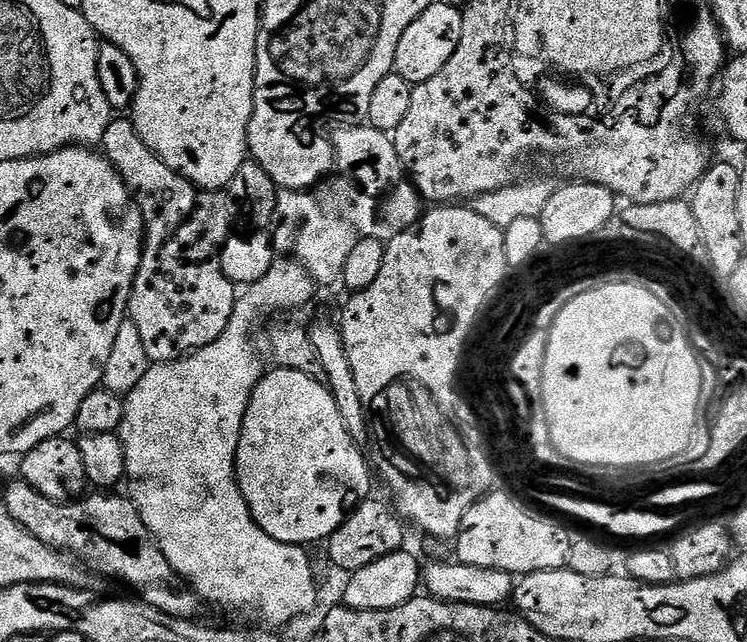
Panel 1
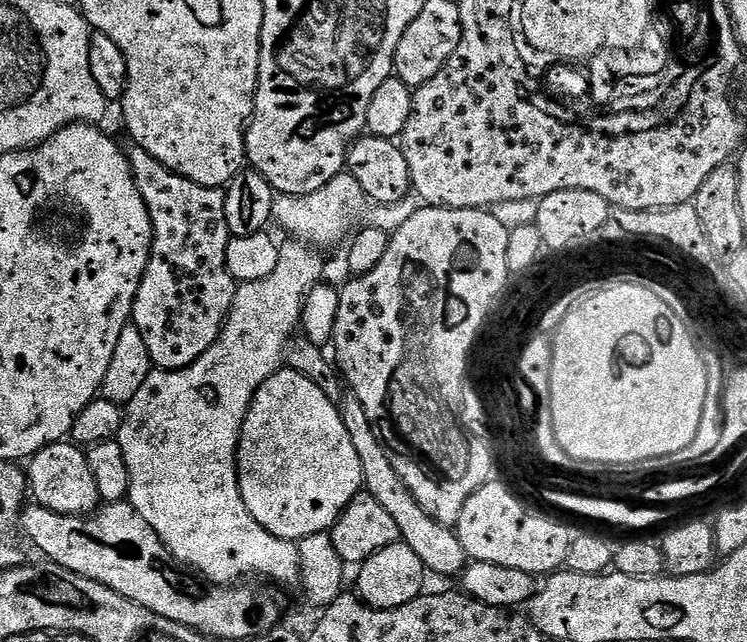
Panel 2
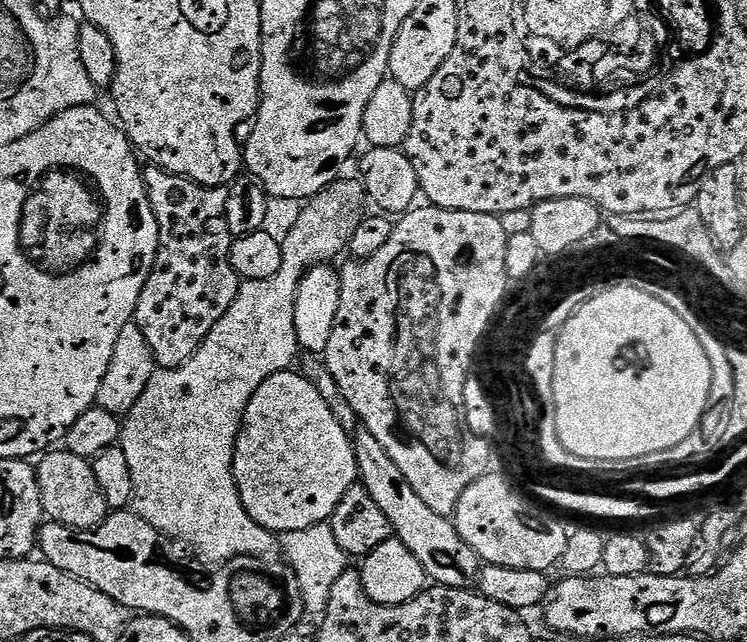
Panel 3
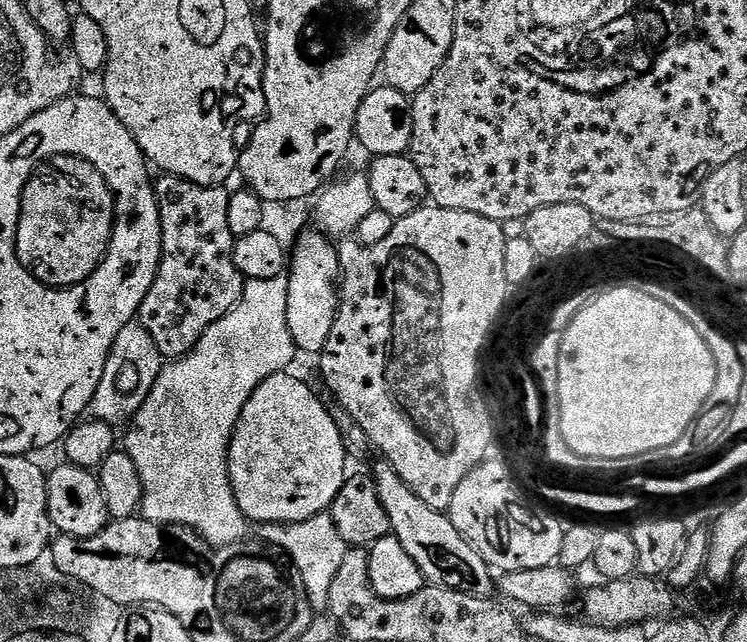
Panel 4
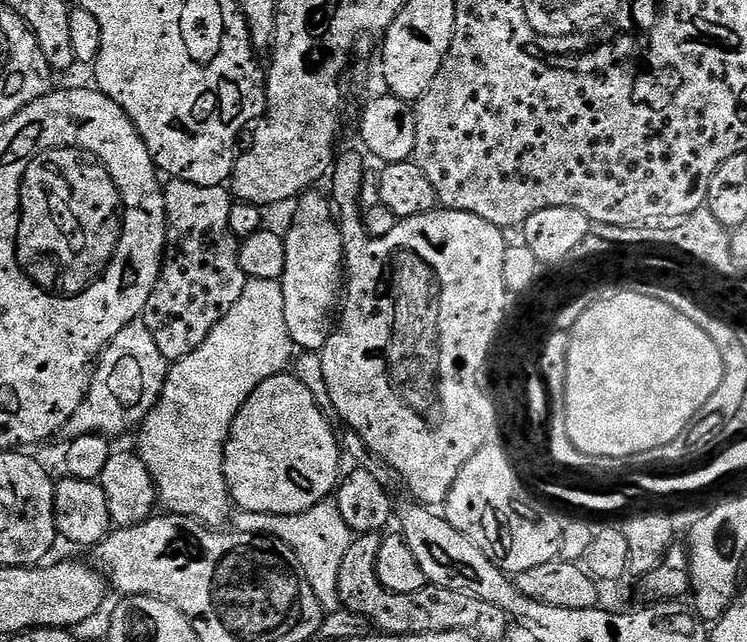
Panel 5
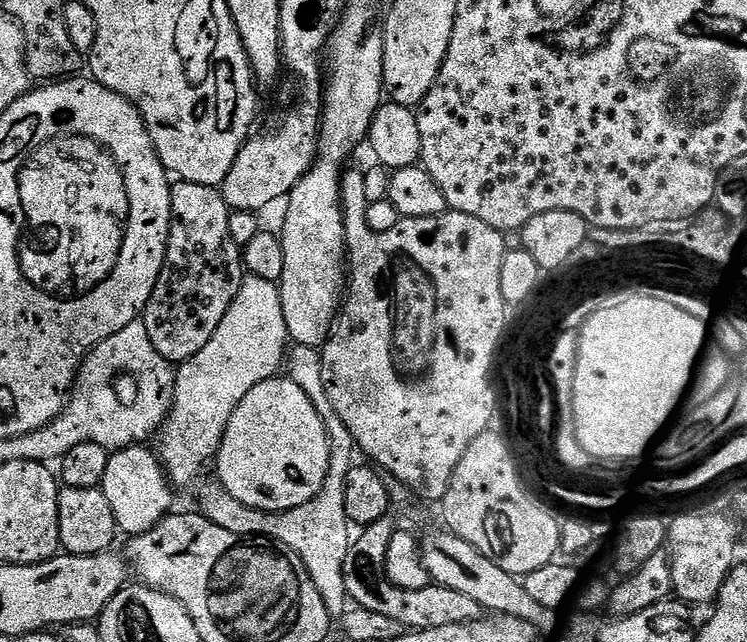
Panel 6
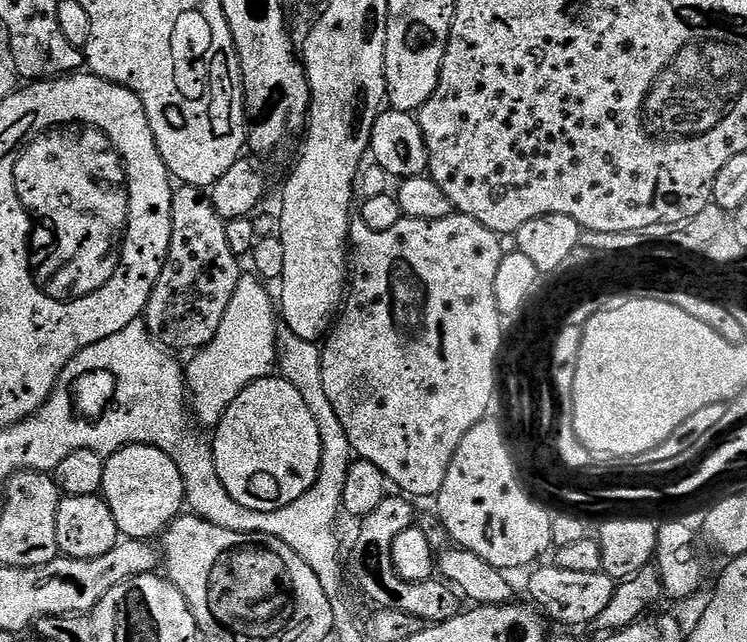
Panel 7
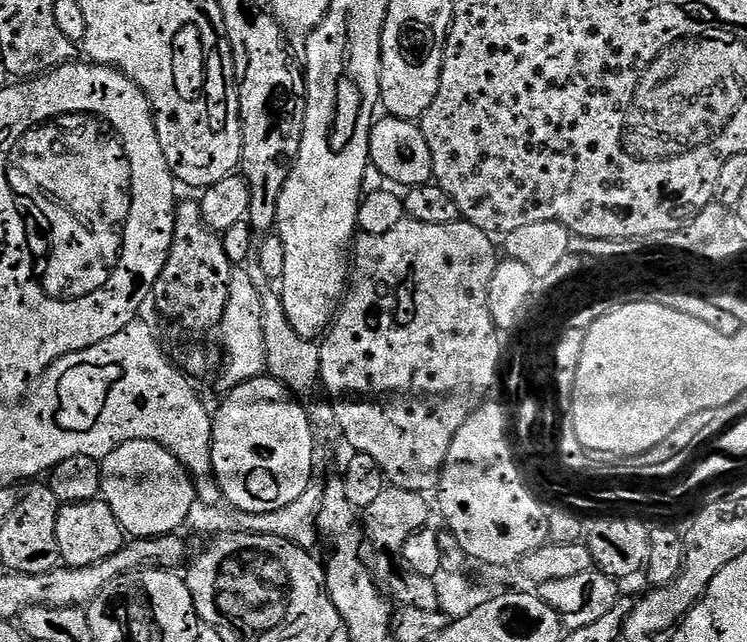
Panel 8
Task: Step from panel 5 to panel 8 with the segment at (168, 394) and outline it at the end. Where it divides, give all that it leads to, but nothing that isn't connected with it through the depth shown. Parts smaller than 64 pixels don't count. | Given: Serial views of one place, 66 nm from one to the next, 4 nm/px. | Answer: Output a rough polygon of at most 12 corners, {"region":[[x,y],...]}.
{"region":[[233,271],[218,325],[231,390],[266,368],[261,285]]}

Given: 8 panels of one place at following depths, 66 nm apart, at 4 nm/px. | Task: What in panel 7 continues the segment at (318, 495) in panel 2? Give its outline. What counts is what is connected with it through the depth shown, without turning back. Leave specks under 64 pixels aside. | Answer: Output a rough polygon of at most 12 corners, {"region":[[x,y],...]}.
{"region":[[279,375],[243,388],[210,443],[250,510],[302,498],[318,422]]}

